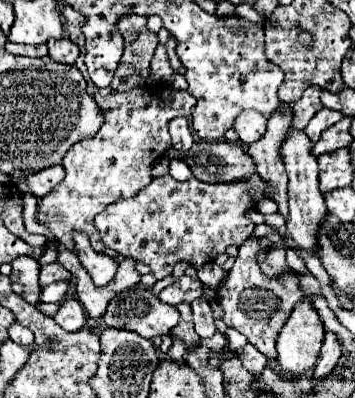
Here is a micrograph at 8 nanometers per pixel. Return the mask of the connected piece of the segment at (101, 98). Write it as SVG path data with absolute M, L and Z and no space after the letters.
M120 17L118 33L124 37L126 45L112 83L106 89L98 89L92 81L86 81L88 95L92 95L98 103L104 123L96 137L78 141L72 149L68 149L64 155L64 181L38 203L38 221L46 221L56 241L66 245L70 251L74 251L74 229L88 233L94 251L104 251L94 227L94 217L110 203L134 197L152 181L152 165L170 149L168 123L174 117L190 115L194 107L194 99L188 91L178 91L168 83L150 79L150 59L158 45L158 37L146 27L146 17Z

